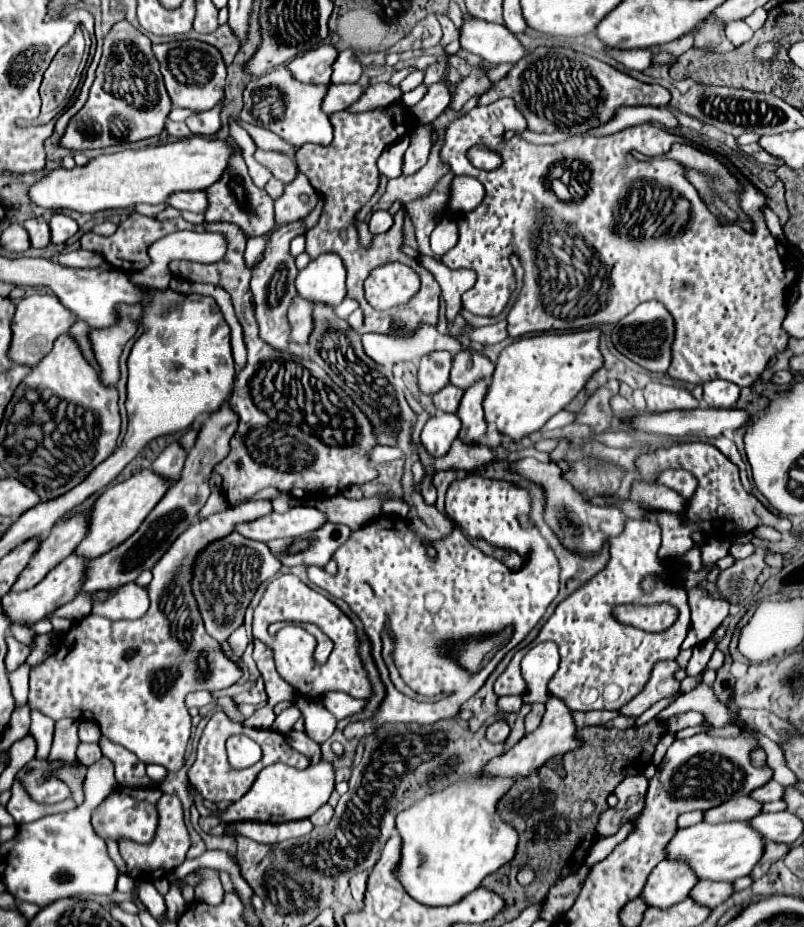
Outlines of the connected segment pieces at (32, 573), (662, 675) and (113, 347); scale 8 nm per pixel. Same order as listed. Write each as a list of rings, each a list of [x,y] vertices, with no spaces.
[[[82,510],[78,514],[74,514],[72,518],[56,524],[50,532],[50,536],[46,540],[42,540],[42,544],[38,546],[34,558],[30,560],[30,564],[26,566],[26,570],[22,570],[22,574],[18,576],[18,582],[12,586],[12,590],[20,592],[20,590],[28,590],[32,586],[36,586],[38,582],[44,580],[44,576],[66,556],[70,556],[78,542],[86,536],[88,530],[88,522],[90,522],[90,510]]]
[[[674,660],[658,662],[654,666],[654,670],[652,670],[650,682],[647,682],[644,690],[636,698],[632,698],[620,710],[620,714],[624,714],[624,716],[640,716],[654,703],[678,693],[680,691],[680,680],[674,678],[674,674],[678,670],[680,670],[680,666]]]
[[[122,306],[120,308],[120,324],[104,330],[92,330],[90,340],[96,352],[96,360],[100,364],[100,378],[104,384],[116,386],[120,378],[118,370],[118,358],[122,354],[124,344],[134,336],[136,322],[140,318],[138,306]]]

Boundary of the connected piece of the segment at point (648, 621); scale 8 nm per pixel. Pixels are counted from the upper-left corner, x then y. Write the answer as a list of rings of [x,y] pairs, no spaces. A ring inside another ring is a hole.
[[[618,604],[612,614],[618,622],[646,632],[664,632],[676,620],[676,610],[664,604]]]

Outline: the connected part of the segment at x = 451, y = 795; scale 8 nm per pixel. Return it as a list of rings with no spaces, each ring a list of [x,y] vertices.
[[[474,774],[446,790],[426,794],[396,816],[396,828],[404,840],[398,880],[416,902],[450,906],[514,858],[518,832],[496,810],[498,800],[512,784],[510,778]]]

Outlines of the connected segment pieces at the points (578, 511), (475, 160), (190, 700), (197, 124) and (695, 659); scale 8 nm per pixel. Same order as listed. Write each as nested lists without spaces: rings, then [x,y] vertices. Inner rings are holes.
[[[524,458],[524,460],[514,462],[512,470],[532,482],[540,482],[546,488],[546,522],[550,524],[550,528],[556,532],[556,536],[562,540],[566,548],[580,554],[594,554],[594,552],[600,552],[602,542],[622,532],[626,516],[618,508],[592,506],[566,480],[562,480],[558,464],[554,462],[542,464],[542,462],[536,462],[534,458]]]
[[[472,146],[468,150],[468,158],[480,170],[496,170],[498,164],[502,164],[502,158],[498,158],[498,154],[488,146]]]
[[[194,692],[194,694],[188,694],[186,696],[186,706],[188,708],[192,708],[192,706],[202,708],[206,704],[212,704],[212,702],[218,702],[218,700],[210,692]]]
[[[224,100],[214,106],[212,110],[200,112],[200,114],[192,114],[186,118],[186,124],[190,128],[192,134],[200,134],[200,136],[212,136],[222,128],[222,120],[220,120],[220,112],[224,108]]]
[[[706,640],[704,644],[700,644],[700,646],[694,648],[694,654],[692,654],[692,658],[688,662],[688,668],[686,668],[688,676],[696,676],[696,674],[700,674],[706,668],[706,664],[708,664],[714,648],[716,648],[716,644],[712,640]]]

